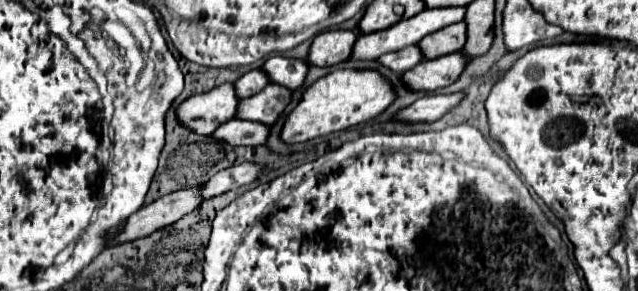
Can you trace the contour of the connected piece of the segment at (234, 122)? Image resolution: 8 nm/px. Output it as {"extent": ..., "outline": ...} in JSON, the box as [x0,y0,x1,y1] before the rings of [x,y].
{"extent":[213,119,271,145],"outline":[[[231,119],[219,127],[219,131],[213,133],[215,139],[225,141],[229,145],[263,145],[267,143],[271,133],[271,127],[265,123],[251,123],[243,119]]]}

